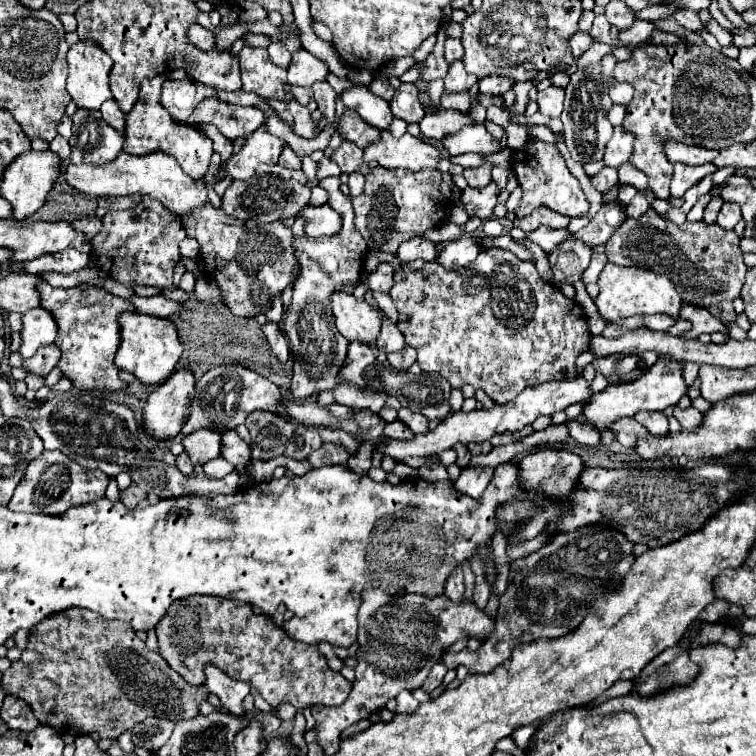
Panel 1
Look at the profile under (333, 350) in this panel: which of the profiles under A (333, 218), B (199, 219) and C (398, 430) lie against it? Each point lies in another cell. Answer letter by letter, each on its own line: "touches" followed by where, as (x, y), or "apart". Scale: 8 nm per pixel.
A: touches (329, 235)
B: touches (296, 259)
C: apart

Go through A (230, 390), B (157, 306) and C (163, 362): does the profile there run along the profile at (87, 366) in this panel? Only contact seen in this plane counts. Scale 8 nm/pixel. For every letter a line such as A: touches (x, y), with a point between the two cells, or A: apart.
A: apart
B: touches (131, 304)
C: touches (119, 337)

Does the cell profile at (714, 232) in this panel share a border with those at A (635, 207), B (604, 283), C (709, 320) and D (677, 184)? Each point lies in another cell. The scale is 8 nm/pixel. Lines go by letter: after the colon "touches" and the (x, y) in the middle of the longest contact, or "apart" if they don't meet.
A: touches (639, 217)
B: touches (655, 272)
C: touches (696, 305)
D: apart

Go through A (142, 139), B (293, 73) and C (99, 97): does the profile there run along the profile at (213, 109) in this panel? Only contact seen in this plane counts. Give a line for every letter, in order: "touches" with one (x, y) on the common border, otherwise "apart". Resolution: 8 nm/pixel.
A: touches (193, 126)
B: apart
C: apart

